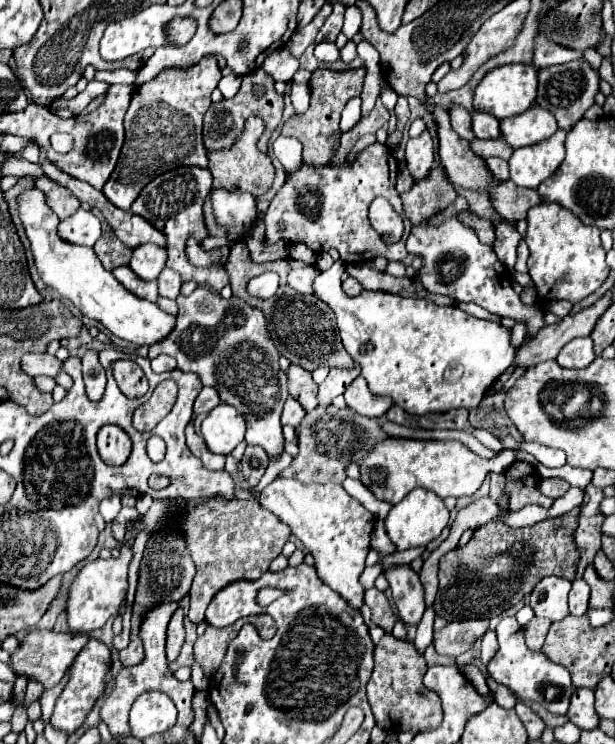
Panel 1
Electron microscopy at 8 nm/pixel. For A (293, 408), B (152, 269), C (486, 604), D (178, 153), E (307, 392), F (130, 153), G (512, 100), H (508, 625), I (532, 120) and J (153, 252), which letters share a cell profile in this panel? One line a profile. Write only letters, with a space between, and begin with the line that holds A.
A
B J
C
D F
E
G
H
I

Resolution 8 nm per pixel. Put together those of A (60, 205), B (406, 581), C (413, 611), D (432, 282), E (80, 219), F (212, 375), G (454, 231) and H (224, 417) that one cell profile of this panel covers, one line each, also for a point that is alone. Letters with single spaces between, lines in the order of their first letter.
A
B C
D G
E
F
H

